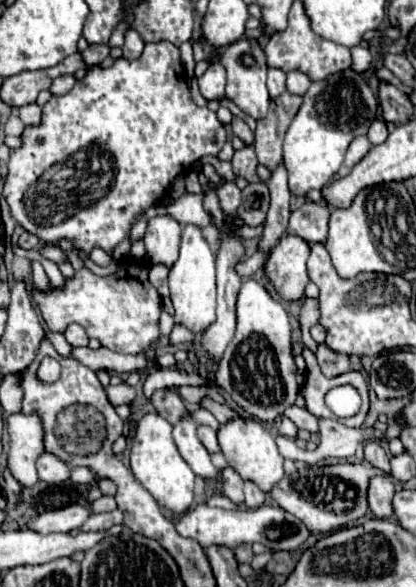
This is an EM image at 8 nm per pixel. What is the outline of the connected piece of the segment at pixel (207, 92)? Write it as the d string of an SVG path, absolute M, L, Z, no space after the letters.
M209 63L209 69L199 77L199 89L205 99L225 97L225 67L221 63Z

